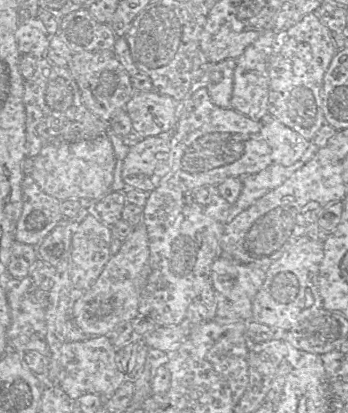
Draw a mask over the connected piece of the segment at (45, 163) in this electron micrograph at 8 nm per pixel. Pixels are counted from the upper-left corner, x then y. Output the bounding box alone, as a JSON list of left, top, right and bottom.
[31,134,115,201]

